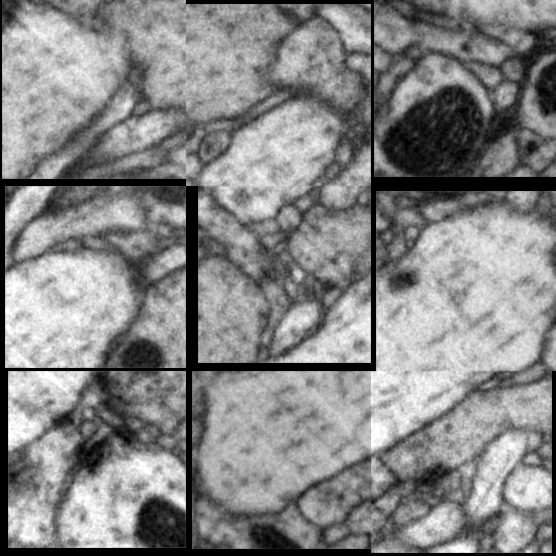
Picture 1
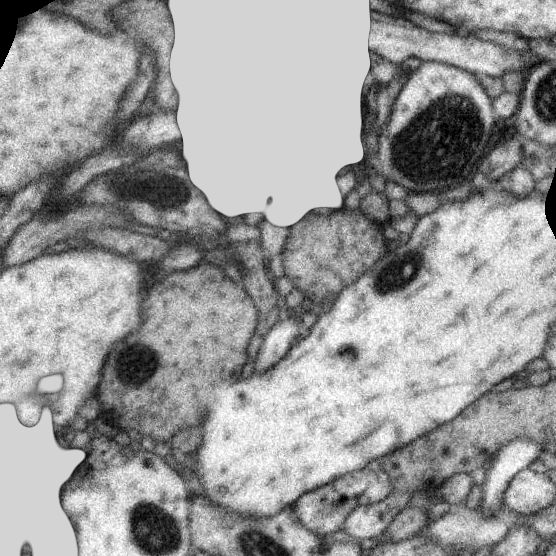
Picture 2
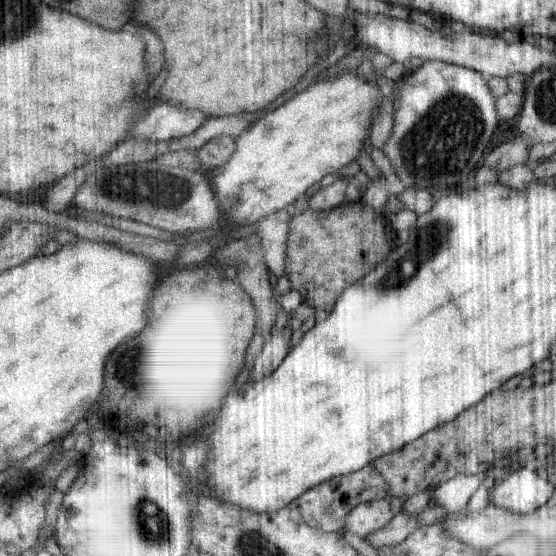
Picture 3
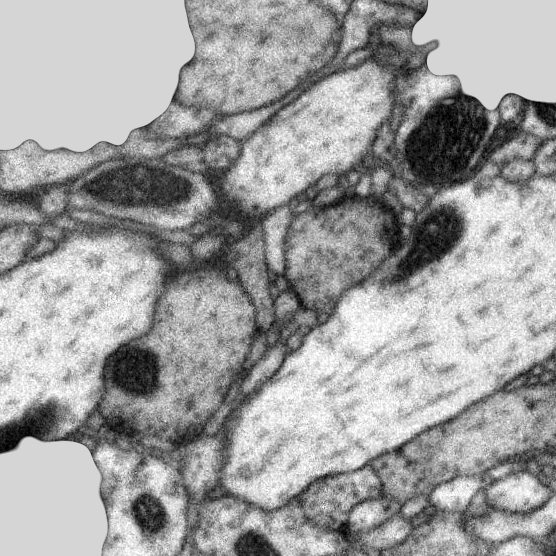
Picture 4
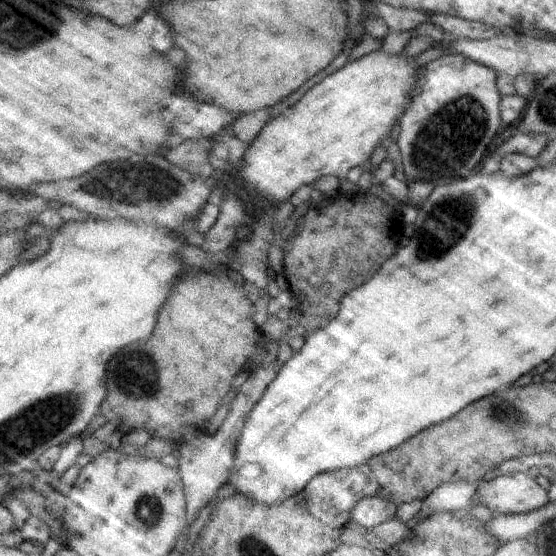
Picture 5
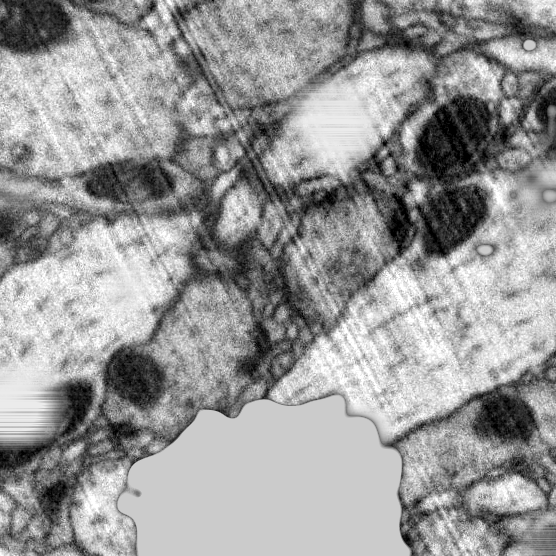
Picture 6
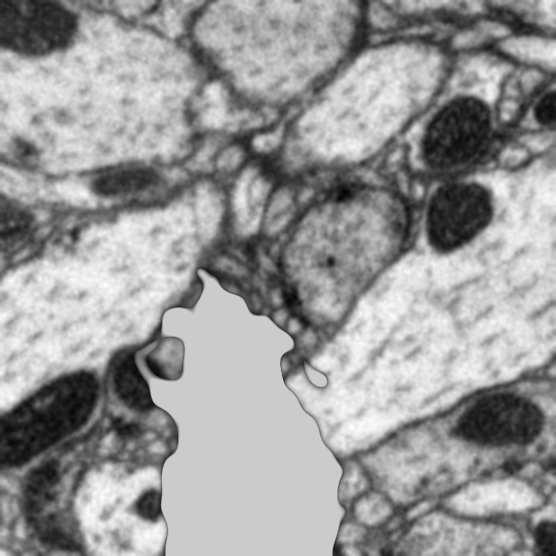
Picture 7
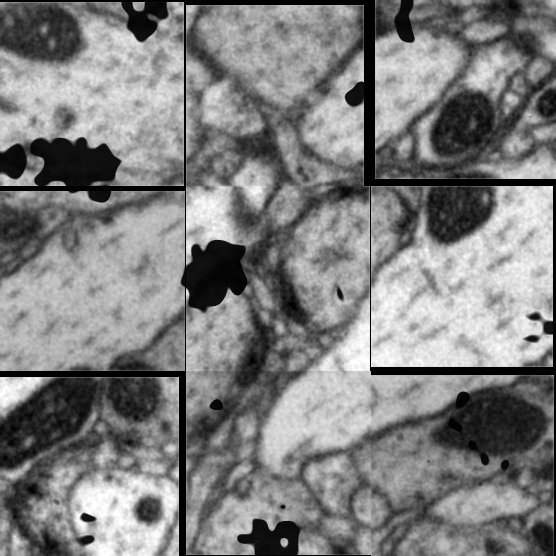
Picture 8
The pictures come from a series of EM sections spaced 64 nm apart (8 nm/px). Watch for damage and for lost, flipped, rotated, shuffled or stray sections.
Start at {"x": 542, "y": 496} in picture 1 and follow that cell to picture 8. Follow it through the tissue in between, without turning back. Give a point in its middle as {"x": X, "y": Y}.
{"x": 483, "y": 504}

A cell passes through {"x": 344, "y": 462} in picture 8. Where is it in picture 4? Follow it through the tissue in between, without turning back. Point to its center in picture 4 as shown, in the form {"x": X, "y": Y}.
{"x": 329, "y": 501}

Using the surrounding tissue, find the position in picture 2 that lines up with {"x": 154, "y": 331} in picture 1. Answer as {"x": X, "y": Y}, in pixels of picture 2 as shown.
{"x": 150, "y": 334}

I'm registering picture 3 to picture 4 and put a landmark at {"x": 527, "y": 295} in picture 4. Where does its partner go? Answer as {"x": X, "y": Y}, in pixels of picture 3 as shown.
{"x": 527, "y": 295}

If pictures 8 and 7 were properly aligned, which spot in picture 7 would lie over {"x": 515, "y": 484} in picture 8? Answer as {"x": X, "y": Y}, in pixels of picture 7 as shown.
{"x": 517, "y": 480}

